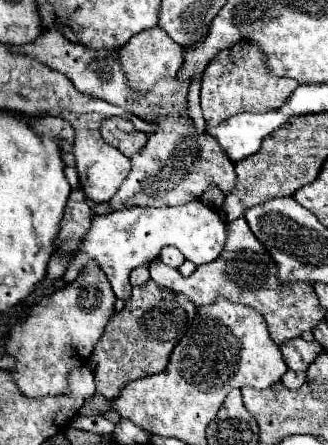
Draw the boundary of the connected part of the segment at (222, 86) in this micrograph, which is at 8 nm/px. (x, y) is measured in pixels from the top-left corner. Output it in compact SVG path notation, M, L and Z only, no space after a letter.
M240 41L230 49L224 49L214 61L208 63L202 75L202 89L200 89L200 105L208 127L218 125L242 111L266 113L286 103L286 99L298 87L298 81L270 75L270 71L262 61L264 55L256 43Z

